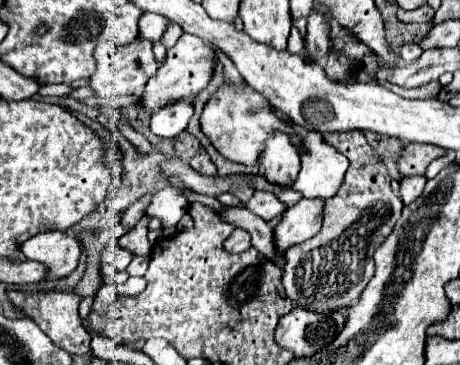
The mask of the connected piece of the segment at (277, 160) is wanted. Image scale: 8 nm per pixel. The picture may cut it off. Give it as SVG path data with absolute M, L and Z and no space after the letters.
M273 135L267 141L265 153L261 157L261 173L263 177L279 187L291 187L299 173L299 153L289 145L289 137Z

